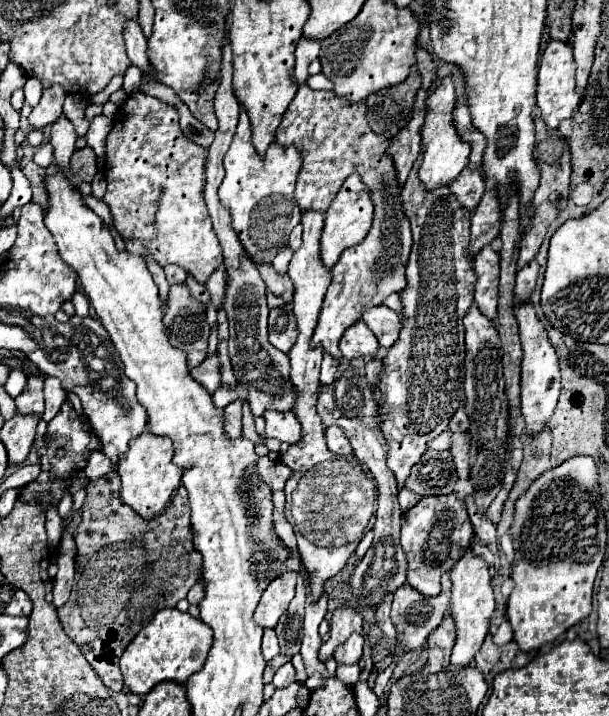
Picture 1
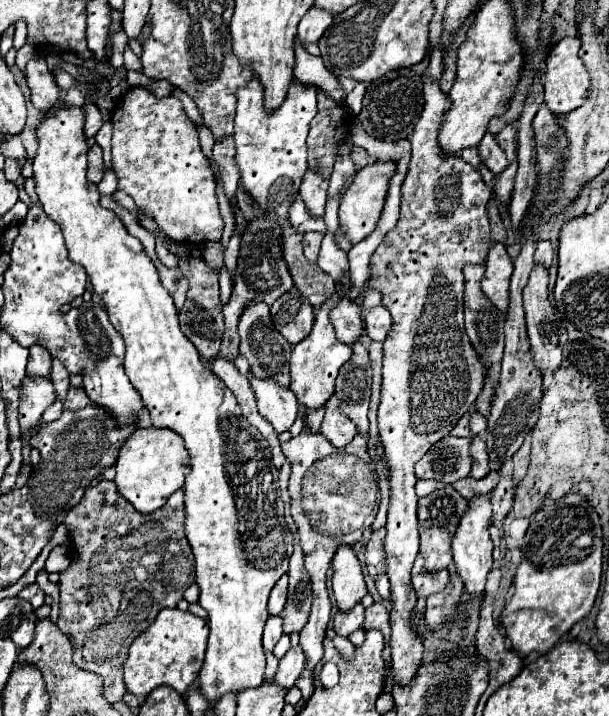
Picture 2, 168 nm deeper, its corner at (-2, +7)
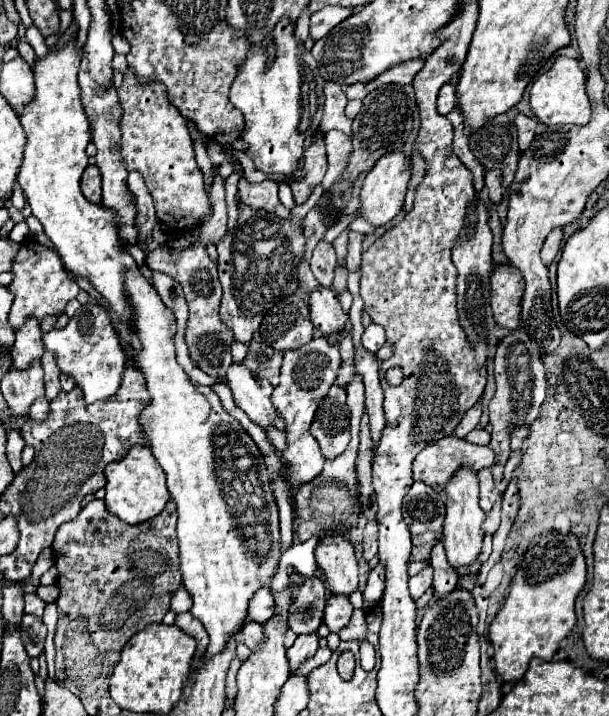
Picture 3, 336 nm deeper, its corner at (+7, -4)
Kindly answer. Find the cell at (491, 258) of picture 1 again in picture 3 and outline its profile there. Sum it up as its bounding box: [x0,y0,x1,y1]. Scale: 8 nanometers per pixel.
[491,265,523,329]

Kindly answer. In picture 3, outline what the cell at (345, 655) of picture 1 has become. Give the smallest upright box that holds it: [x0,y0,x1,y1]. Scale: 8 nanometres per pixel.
[323,595,353,633]

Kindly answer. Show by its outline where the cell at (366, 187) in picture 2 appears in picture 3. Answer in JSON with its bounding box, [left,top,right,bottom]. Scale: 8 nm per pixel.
[359,151,411,227]

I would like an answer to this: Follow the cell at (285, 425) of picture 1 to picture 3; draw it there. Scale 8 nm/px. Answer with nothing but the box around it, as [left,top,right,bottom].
[227,363,277,429]

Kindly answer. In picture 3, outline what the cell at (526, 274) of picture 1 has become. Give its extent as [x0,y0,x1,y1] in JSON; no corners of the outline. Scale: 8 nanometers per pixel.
[541,227,563,265]

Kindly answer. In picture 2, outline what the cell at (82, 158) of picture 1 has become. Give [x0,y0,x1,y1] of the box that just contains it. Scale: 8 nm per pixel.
[88,144,104,184]

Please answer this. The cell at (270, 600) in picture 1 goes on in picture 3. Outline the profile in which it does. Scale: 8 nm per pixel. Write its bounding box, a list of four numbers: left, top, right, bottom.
[247,587,275,623]

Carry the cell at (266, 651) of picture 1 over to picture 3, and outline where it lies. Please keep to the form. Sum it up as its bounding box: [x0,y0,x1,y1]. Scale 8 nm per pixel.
[239,621,263,651]

